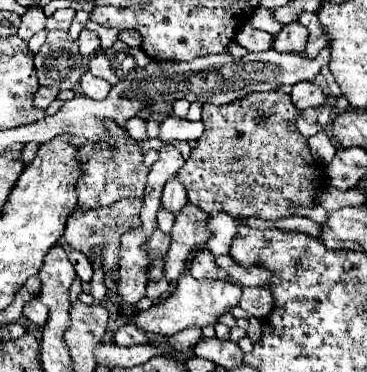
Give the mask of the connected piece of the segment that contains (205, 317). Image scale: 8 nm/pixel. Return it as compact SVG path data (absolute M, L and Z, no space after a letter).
M183 273L181 279L177 279L177 285L167 299L153 303L147 311L131 313L131 319L137 327L141 327L147 333L171 337L177 331L193 327L193 325L197 325L197 327L215 325L219 315L227 313L233 305L237 305L239 299L241 299L241 289L237 285L231 285L225 281L215 281L215 279L195 279L189 273Z

